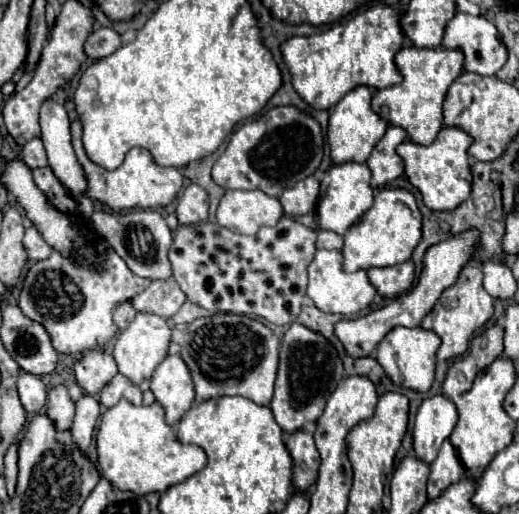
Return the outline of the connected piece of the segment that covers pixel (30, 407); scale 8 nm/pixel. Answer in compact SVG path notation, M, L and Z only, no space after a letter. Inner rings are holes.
M20 372L18 396L28 414L38 414L46 404L46 388L42 380L28 372Z

